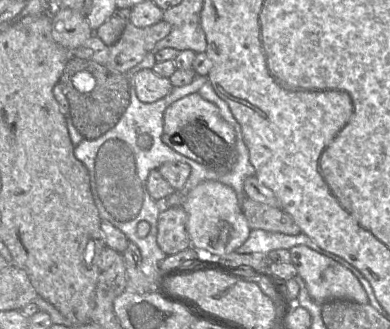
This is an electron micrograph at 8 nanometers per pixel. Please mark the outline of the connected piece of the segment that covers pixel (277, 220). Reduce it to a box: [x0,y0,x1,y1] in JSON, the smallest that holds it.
[241,197,301,235]

